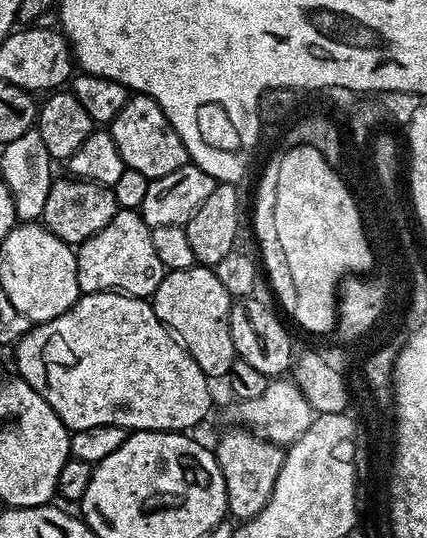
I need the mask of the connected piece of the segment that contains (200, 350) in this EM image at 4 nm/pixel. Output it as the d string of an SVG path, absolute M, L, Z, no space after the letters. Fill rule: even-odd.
M197 264L181 270L169 270L165 273L162 284L158 284L158 288L153 292L150 301L158 320L162 320L162 324L179 338L205 376L210 380L227 379L230 364L238 360L230 334L230 314L234 299L226 292L226 288L222 288L215 269Z

